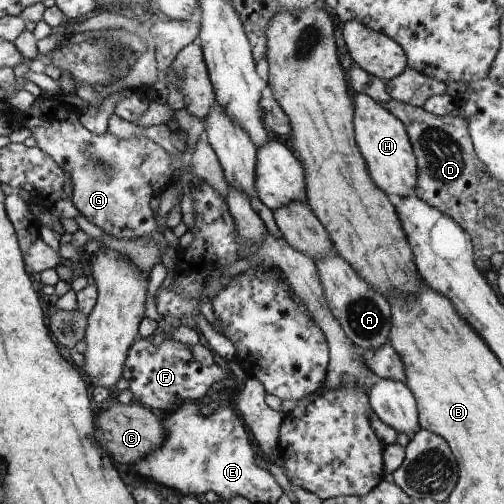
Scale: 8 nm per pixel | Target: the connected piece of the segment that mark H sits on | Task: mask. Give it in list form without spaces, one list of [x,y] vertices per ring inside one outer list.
[[[356,93],[355,132],[356,142],[370,168],[376,186],[385,194],[404,198],[413,195],[419,178],[418,159],[412,146],[407,128],[394,114],[366,94]]]

